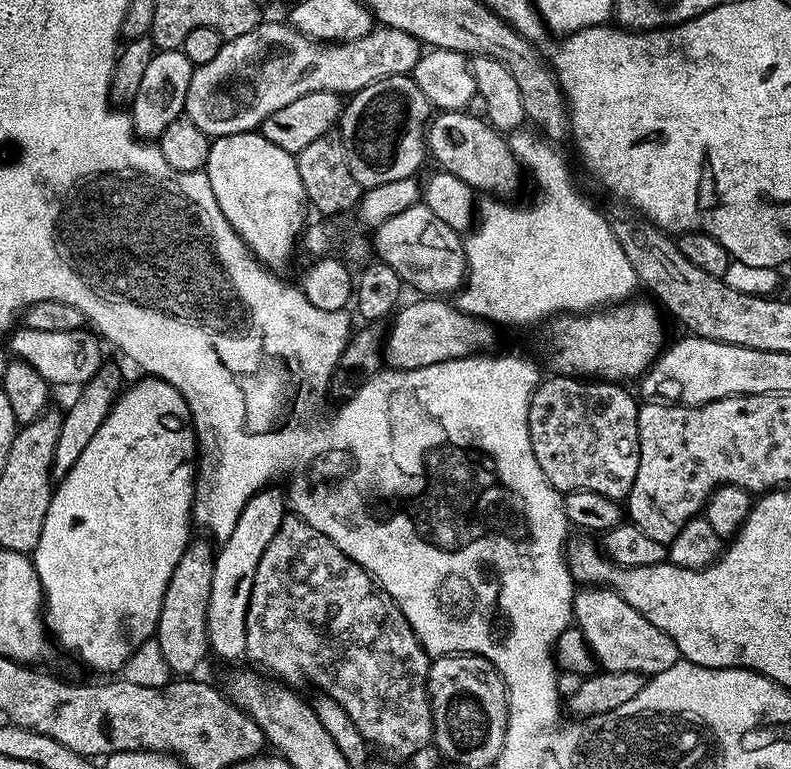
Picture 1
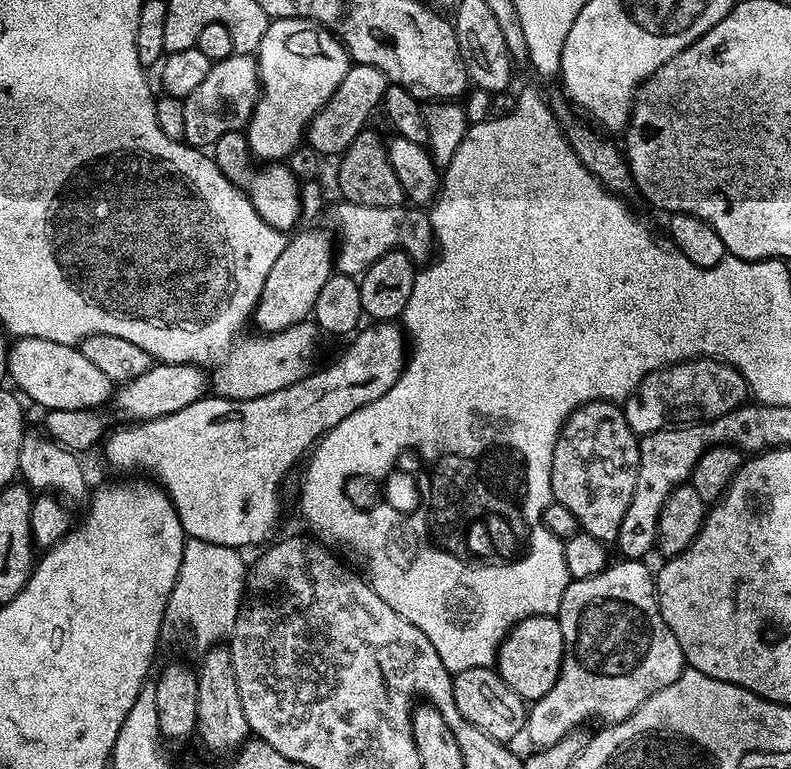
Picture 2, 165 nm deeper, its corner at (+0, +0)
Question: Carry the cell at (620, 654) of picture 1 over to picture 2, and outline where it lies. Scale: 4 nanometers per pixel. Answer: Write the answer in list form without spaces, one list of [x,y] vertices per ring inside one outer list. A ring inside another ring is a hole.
[[[621,559],[619,563],[609,563],[608,567],[594,574],[594,578],[572,580],[562,594],[558,619],[562,626],[564,653],[558,682],[554,682],[550,691],[531,705],[526,716],[526,736],[528,732],[537,749],[549,748],[595,716],[604,720],[600,722],[605,725],[622,722],[630,714],[634,714],[634,710],[638,710],[638,706],[642,706],[646,698],[670,686],[670,682],[678,679],[686,667],[684,655],[678,646],[678,638],[674,638],[674,634],[666,626],[658,602],[652,598],[656,594],[653,569],[648,569],[644,560]],[[631,592],[645,592],[648,600],[631,600],[628,597]],[[595,596],[600,600],[594,601],[592,608],[584,609],[588,600],[594,599]]]

